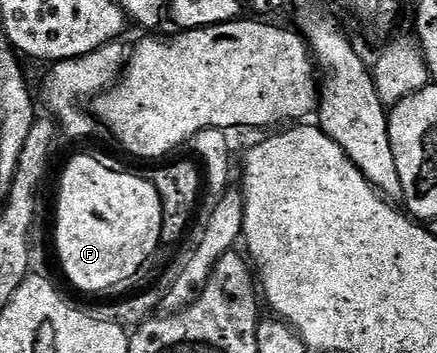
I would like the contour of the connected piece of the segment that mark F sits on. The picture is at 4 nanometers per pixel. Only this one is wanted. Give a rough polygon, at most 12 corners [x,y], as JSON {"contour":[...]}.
{"contour":[[75,156],[59,180],[67,280],[107,292],[161,248],[150,179]]}

